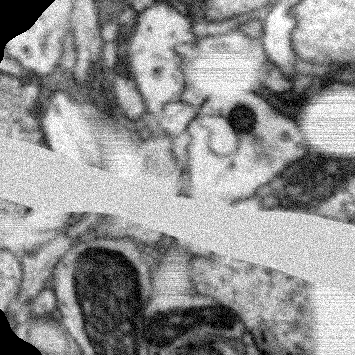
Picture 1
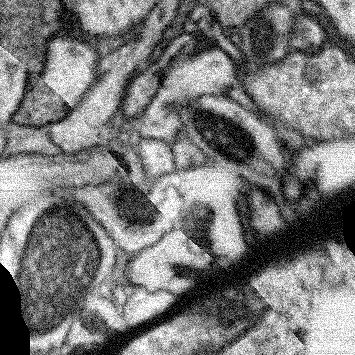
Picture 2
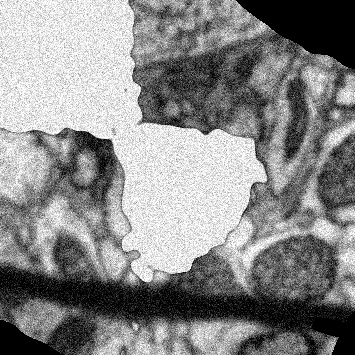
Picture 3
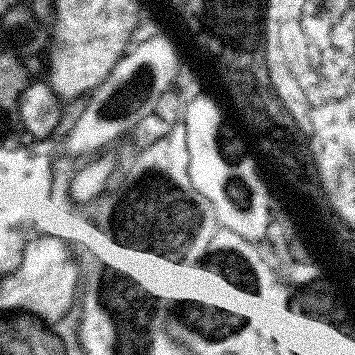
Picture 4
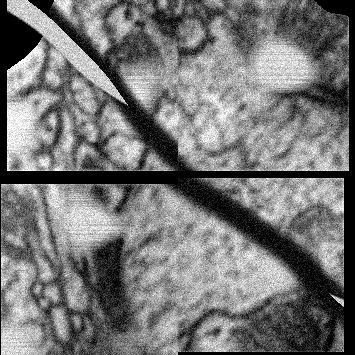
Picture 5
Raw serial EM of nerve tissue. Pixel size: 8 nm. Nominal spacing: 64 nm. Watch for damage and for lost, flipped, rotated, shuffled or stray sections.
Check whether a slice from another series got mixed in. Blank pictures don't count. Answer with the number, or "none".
5

